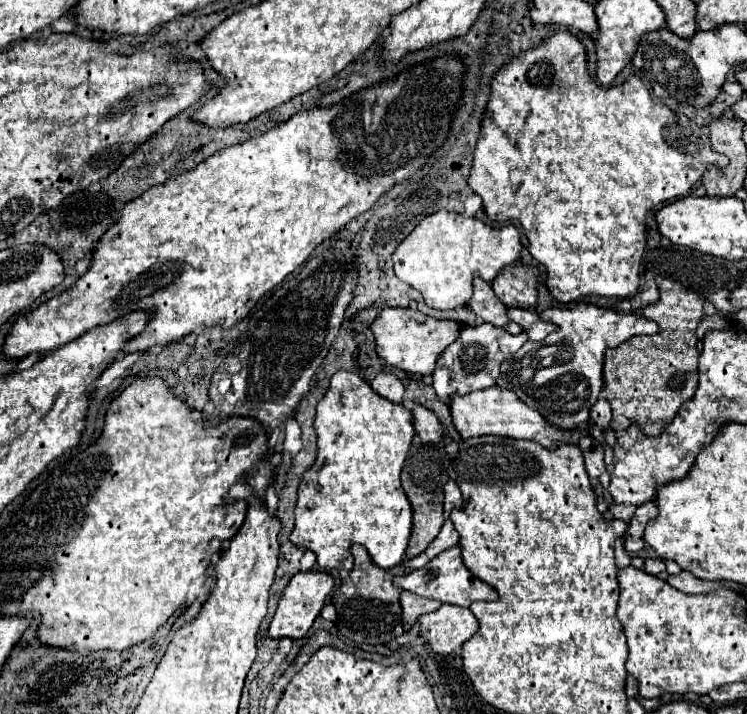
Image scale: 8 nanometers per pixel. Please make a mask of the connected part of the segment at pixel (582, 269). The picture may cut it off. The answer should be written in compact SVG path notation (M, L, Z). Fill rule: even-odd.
M555 31L545 39L543 45L527 49L525 53L513 57L507 65L503 65L491 79L491 95L481 119L481 131L477 137L477 145L473 151L473 167L469 173L469 187L483 199L483 209L491 221L507 221L517 219L529 241L529 253L547 269L547 289L561 303L571 303L587 295L601 297L617 297L625 299L637 293L639 289L639 263L645 249L645 215L657 205L669 201L671 197L683 197L703 175L709 165L723 167L727 165L727 157L711 151L709 129L697 125L685 115L673 113L663 101L655 101L649 89L643 85L639 75L631 75L625 83L615 87L603 87L591 79L587 73L587 55L585 47L577 37L569 31Z

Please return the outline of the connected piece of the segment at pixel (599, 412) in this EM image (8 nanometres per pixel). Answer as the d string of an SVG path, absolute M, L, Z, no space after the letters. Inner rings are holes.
M601 397L601 399L593 405L593 409L591 409L591 419L593 419L595 425L603 431L603 437L605 437L607 445L613 445L613 443L615 443L615 433L613 433L611 427L609 427L611 409L609 409L609 405L607 405L607 399Z

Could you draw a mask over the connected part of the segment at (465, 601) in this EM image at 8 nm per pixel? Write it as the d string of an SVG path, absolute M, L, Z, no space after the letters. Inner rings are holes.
M449 547L445 551L441 551L431 563L427 563L425 567L411 571L403 577L395 577L395 585L399 585L401 589L427 597L427 599L435 599L441 603L451 603L451 605L459 605L459 607L469 607L473 601L497 601L499 595L495 593L493 587L489 587L487 583L479 581L477 577L471 575L469 569L465 569L465 563L461 561L461 549Z

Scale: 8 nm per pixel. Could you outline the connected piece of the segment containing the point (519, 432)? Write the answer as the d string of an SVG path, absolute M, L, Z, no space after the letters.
M499 387L479 389L467 395L453 395L449 411L451 411L455 429L463 439L469 439L475 435L501 435L501 437L511 437L511 439L529 439L529 441L541 443L547 449L555 449L559 441L577 443L579 437L589 435L587 431L553 429L551 425L543 421L543 417L539 417L539 413L535 413L535 409L523 405L523 401L515 397L515 393L507 393L505 389L499 389Z

